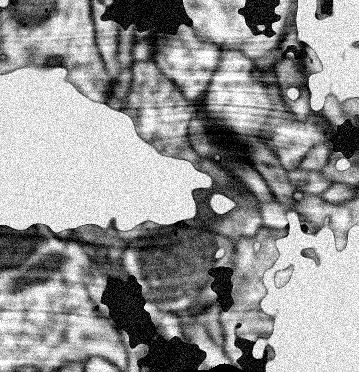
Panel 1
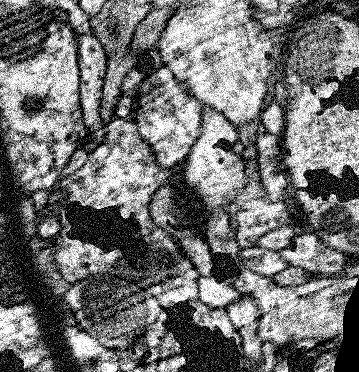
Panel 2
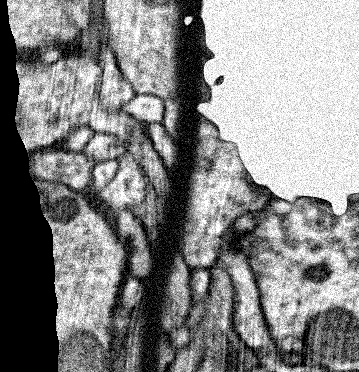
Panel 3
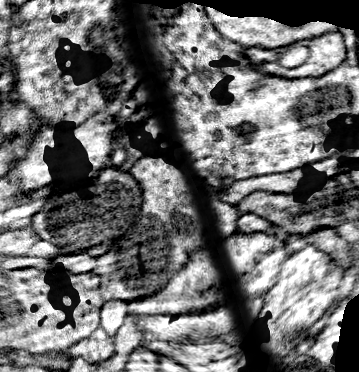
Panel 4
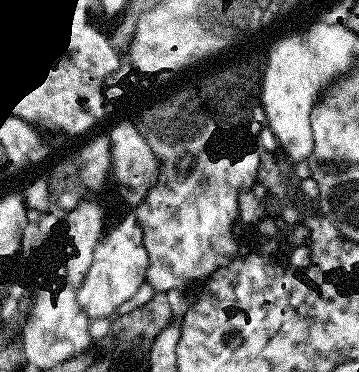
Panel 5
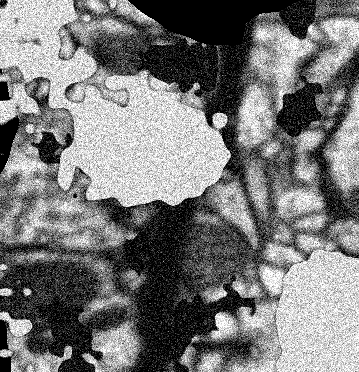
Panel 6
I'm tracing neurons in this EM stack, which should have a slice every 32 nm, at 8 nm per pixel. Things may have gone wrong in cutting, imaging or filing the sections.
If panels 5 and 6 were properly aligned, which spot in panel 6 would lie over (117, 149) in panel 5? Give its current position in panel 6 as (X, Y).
(244, 207)

